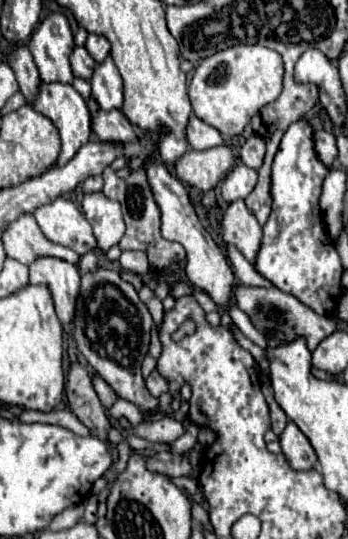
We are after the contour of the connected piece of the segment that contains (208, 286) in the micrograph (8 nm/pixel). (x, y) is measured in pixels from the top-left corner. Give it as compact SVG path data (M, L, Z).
M152 161L146 167L146 177L148 177L150 189L152 189L154 201L158 203L158 209L160 209L160 215L162 215L162 237L170 239L170 241L176 241L186 249L186 267L184 267L184 271L186 271L188 281L210 295L210 299L218 307L222 327L232 331L234 321L232 321L228 309L232 307L234 271L232 271L226 255L220 251L220 247L216 245L212 235L200 223L200 219L198 219L198 215L196 215L196 211L194 211L194 207L188 199L186 187L180 179L174 179L174 175L160 161Z

